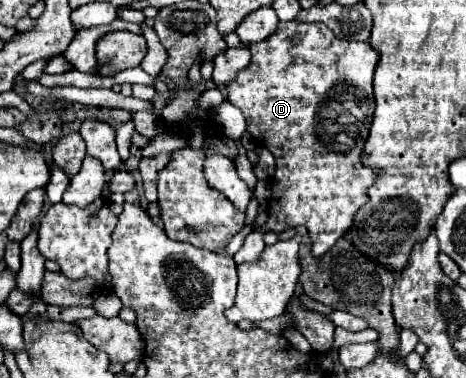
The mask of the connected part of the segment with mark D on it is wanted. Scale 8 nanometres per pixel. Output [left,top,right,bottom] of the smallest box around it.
[227,21,379,265]

